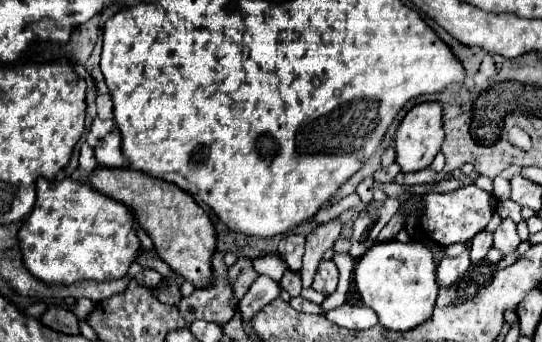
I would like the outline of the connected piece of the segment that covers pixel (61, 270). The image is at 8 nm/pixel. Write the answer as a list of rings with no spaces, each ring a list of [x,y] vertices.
[[[37,180],[37,202],[19,230],[23,264],[47,284],[123,278],[139,250],[133,214],[121,202],[99,194],[77,180]]]

